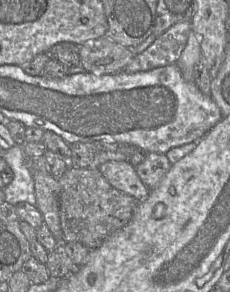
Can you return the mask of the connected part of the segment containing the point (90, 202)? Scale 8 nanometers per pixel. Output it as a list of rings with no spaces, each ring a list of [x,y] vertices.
[[[69,167],[58,182],[63,243],[79,242],[89,250],[98,248],[110,235],[130,222],[138,205],[135,198],[109,184],[99,169]]]

